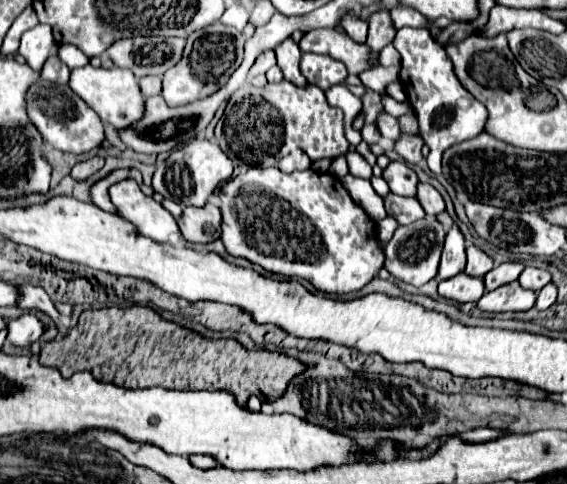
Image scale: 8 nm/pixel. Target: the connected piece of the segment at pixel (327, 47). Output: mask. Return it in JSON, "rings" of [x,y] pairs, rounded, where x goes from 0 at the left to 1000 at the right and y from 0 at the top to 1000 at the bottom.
{"rings":[[[563,58],[541,66],[531,87],[531,103],[559,103],[601,124],[608,136],[626,136],[626,153],[651,145],[651,99],[644,91],[623,87],[612,70],[594,58]]]}

